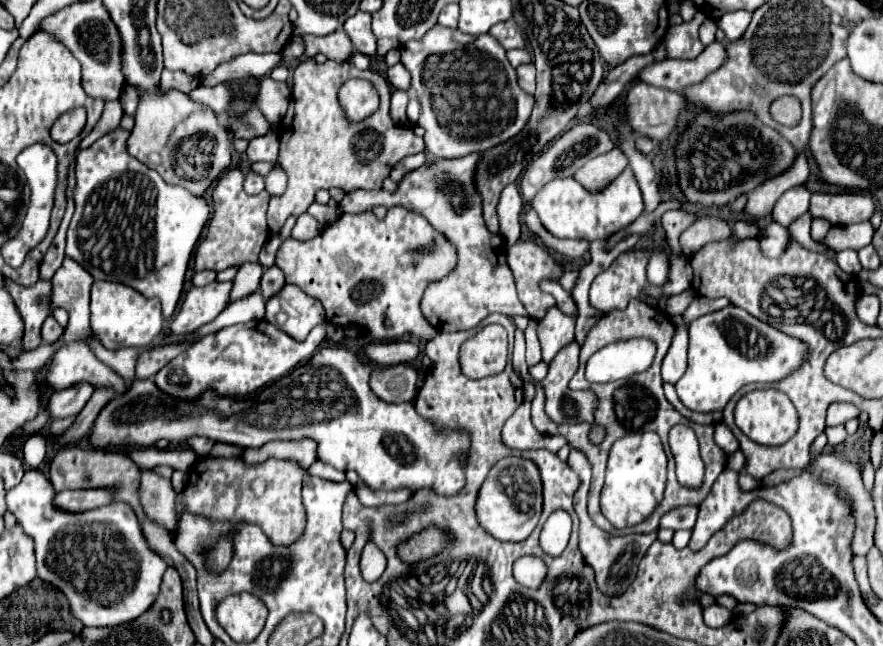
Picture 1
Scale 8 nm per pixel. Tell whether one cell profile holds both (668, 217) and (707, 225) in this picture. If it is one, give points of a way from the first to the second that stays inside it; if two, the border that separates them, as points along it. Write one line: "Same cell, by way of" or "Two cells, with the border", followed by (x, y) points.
Two cells, with the border (683, 252), (682, 248), (680, 248), (680, 234), (689, 225), (692, 225), (697, 220), (698, 217)

